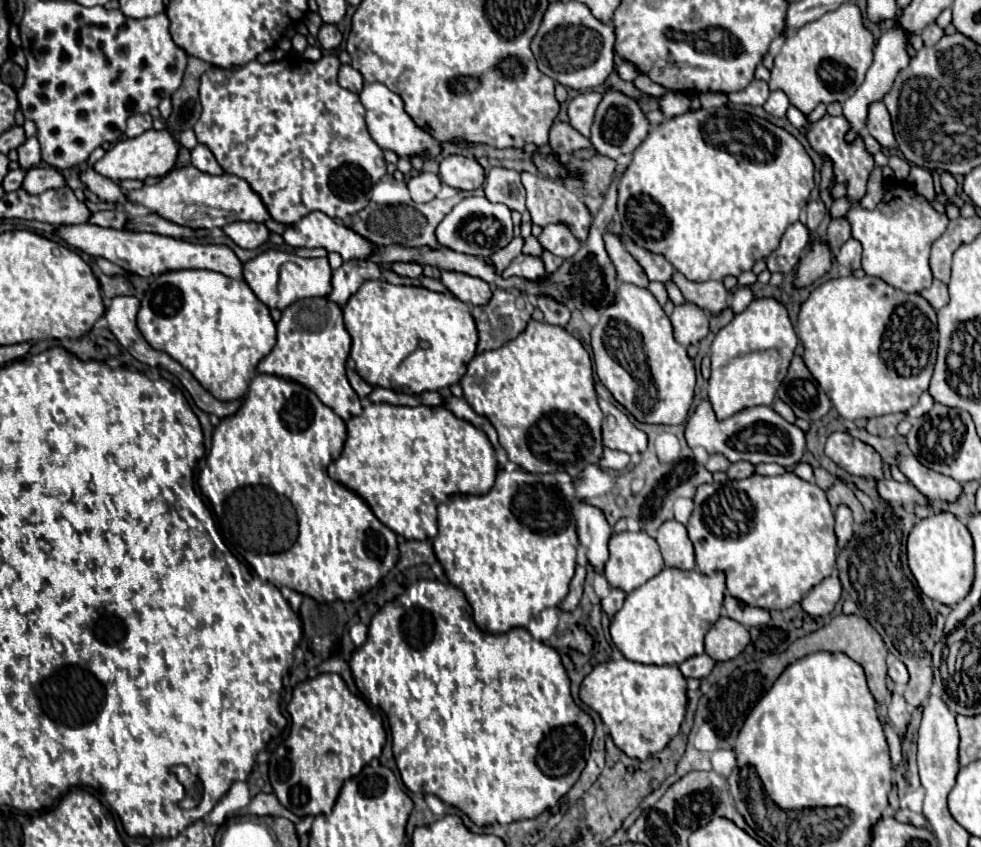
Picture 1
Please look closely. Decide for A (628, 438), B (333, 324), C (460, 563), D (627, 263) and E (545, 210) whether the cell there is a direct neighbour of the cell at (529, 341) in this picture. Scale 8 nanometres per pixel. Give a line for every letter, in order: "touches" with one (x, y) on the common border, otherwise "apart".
A: touches (601, 422)
B: apart
C: touches (527, 470)
D: apart
E: apart

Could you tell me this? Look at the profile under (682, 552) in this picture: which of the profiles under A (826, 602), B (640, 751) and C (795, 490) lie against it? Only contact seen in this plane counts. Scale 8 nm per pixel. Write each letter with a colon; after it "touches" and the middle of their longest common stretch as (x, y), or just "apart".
A: apart
B: apart
C: touches (692, 544)

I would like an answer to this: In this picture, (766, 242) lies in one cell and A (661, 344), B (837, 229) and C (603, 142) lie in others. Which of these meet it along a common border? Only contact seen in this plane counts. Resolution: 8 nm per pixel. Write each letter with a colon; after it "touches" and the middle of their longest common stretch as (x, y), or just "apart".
A: apart
B: apart
C: touches (643, 140)

